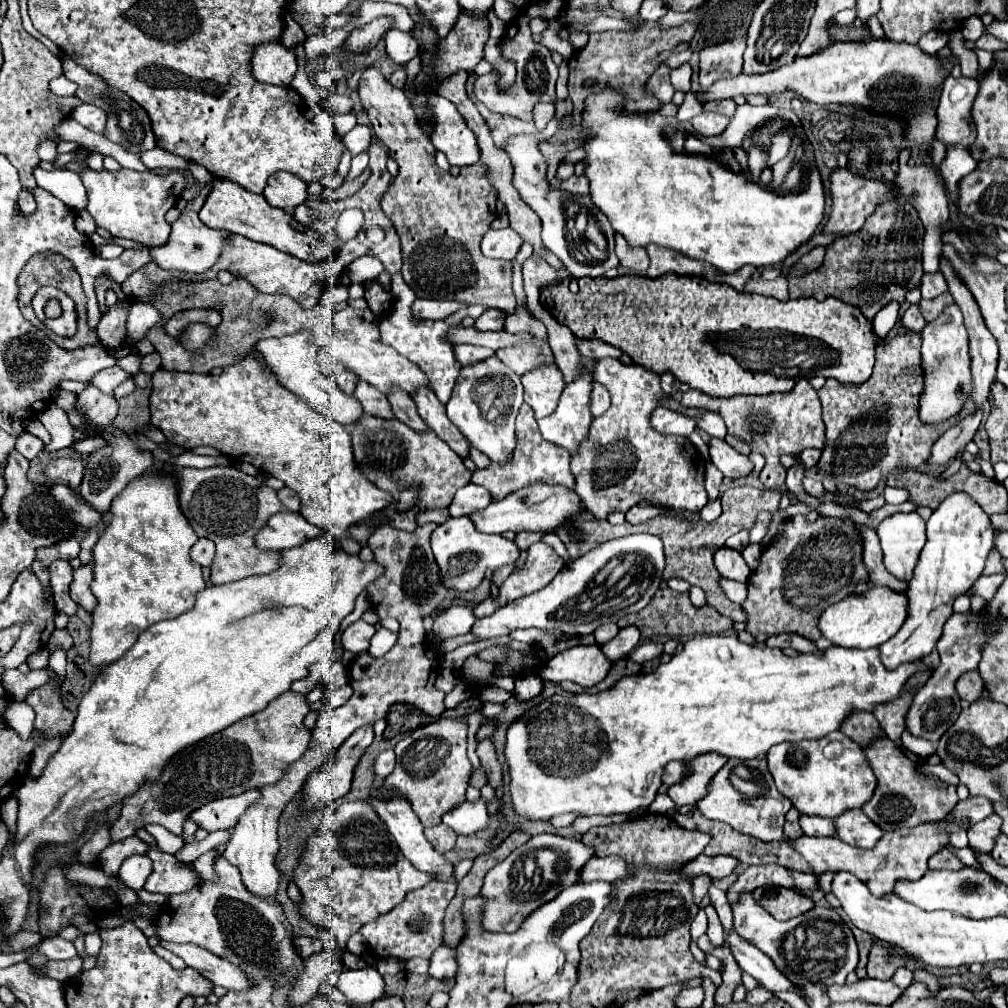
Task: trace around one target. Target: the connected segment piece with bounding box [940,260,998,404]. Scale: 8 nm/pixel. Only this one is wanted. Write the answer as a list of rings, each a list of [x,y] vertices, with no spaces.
[[[944,260],[940,262],[940,270],[942,274],[946,276],[946,282],[948,282],[948,288],[950,288],[950,294],[954,296],[956,304],[960,306],[962,314],[964,314],[964,324],[968,328],[968,338],[970,338],[970,358],[972,358],[972,376],[974,376],[974,402],[976,404],[982,404],[990,392],[990,384],[994,382],[994,376],[996,376],[996,360],[998,360],[998,344],[996,340],[992,338],[990,330],[986,328],[984,324],[984,318],[980,314],[980,308],[974,300],[974,296],[970,294],[970,290],[966,290],[966,286],[958,280],[958,276],[954,274],[954,270],[950,268],[950,264],[946,264]]]

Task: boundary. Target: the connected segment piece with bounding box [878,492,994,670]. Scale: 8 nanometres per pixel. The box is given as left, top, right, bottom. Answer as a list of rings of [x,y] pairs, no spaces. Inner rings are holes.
[[[962,492],[950,494],[932,512],[928,526],[926,526],[926,546],[920,554],[918,566],[914,568],[914,576],[912,576],[908,590],[906,590],[908,600],[910,600],[908,618],[906,618],[904,626],[898,630],[898,634],[894,638],[890,638],[890,642],[884,642],[882,646],[878,646],[880,660],[888,670],[894,670],[906,662],[918,662],[936,648],[936,644],[942,636],[942,628],[944,628],[946,620],[952,616],[954,598],[960,594],[966,594],[974,586],[978,576],[982,574],[984,560],[986,560],[988,552],[992,550],[992,536],[994,536],[994,528],[992,528],[990,518],[984,514],[984,510],[978,506],[978,502],[974,502],[974,498],[970,498],[968,494],[962,494]]]

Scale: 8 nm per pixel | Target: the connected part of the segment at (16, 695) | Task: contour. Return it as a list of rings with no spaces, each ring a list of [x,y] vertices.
[[[4,670],[2,674],[2,688],[10,694],[14,700],[22,700],[30,690],[38,688],[40,684],[46,682],[46,672],[44,670],[30,670],[28,674],[22,674],[20,670]]]

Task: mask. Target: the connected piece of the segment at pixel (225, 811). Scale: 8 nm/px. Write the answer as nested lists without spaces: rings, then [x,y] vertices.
[[[248,790],[242,796],[220,798],[214,802],[204,804],[202,808],[194,810],[188,818],[198,824],[198,828],[206,832],[214,830],[230,830],[238,824],[238,818],[260,798],[260,790]]]

